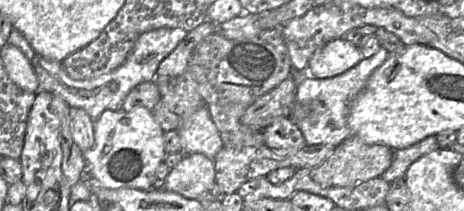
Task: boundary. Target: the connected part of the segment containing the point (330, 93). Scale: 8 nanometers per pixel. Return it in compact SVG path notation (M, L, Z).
M381 47L375 55L364 58L340 75L321 79L308 76L299 84L297 102L289 118L300 128L308 145L337 146L351 135L347 123L350 106L364 89L371 74L390 56L391 53Z

